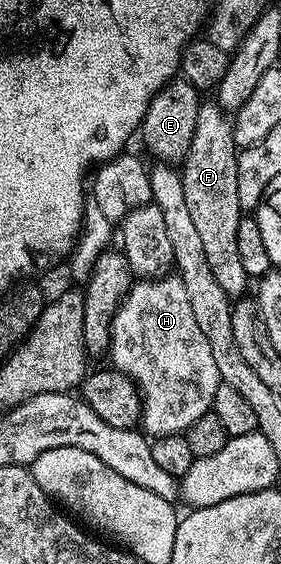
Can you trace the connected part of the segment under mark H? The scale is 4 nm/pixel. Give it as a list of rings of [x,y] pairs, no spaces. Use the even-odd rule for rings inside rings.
[[[168,273],[157,279],[144,279],[136,282],[134,286],[132,286],[131,291],[125,297],[125,301],[117,309],[117,313],[113,317],[111,345],[109,348],[109,356],[110,355],[110,366],[123,375],[131,376],[132,381],[134,381],[136,387],[139,389],[141,396],[141,427],[148,436],[158,437],[161,435],[184,434],[191,428],[193,421],[197,421],[197,417],[206,415],[211,411],[213,397],[217,393],[221,380],[217,373],[217,365],[213,362],[213,349],[209,349],[209,337],[205,337],[201,325],[197,325],[197,317],[193,317],[193,305],[189,305],[189,293],[185,293],[185,285],[182,280],[179,279],[178,274]]]

